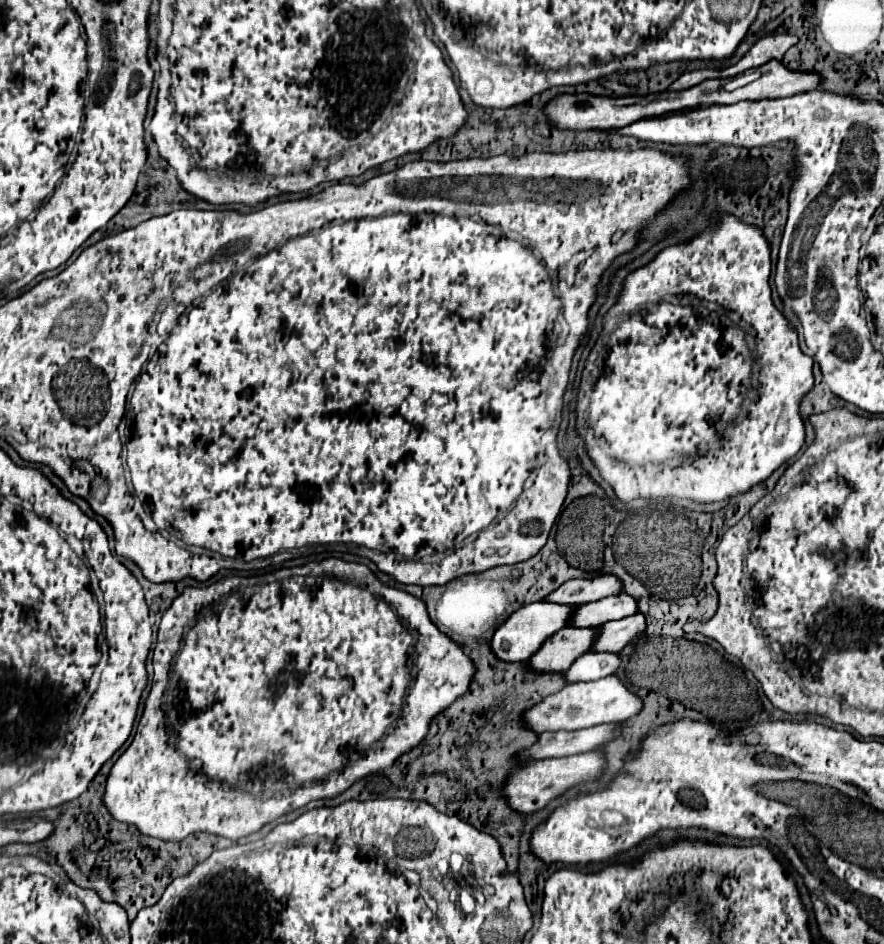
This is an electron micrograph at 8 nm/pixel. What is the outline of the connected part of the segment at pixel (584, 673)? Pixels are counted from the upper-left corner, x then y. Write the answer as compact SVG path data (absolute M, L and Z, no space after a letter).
M586 652L582 656L578 656L572 666L562 674L570 684L572 682L588 682L588 680L600 680L604 676L610 676L612 672L616 672L620 664L618 654L594 654L594 652Z

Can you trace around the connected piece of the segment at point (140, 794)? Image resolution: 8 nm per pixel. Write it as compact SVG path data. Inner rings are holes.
M328 558L328 560L324 560L324 562L309 562L309 563L307 563L307 564L305 564L305 565L301 565L301 566L296 566L296 567L293 567L293 568L280 568L280 569L277 569L277 570L275 570L275 571L272 571L272 572L269 572L269 573L265 573L265 574L263 574L263 575L259 575L259 576L257 576L257 577L256 577L256 576L252 576L252 577L249 577L249 579L250 579L250 580L251 580L251 584L250 584L250 582L248 582L248 586L244 586L244 588L238 588L238 584L246 584L246 580L242 580L242 578L224 578L224 580L220 580L220 582L216 582L216 584L212 584L212 586L208 586L208 588L186 588L186 590L184 590L184 594L180 594L180 596L178 596L178 598L176 598L176 600L174 600L174 602L172 602L172 606L170 606L170 608L168 608L168 610L166 610L166 614L164 614L164 616L162 616L162 622L160 622L160 630L158 630L158 642L156 642L156 650L153 650L153 660L152 660L152 663L153 663L153 669L154 669L154 677L153 677L153 681L154 681L154 684L152 684L152 690L150 690L150 696L148 696L148 700L146 700L146 708L144 708L144 716L142 716L142 720L140 720L140 724L138 724L138 730L136 730L136 736L134 736L134 740L132 740L132 744L130 744L130 746L128 746L128 750L126 750L126 752L124 752L124 754L122 754L122 756L120 756L120 758L118 758L118 760L116 760L116 764L114 764L114 768L112 768L112 772L110 772L110 776L108 776L108 782L106 782L106 794L104 794L104 804L106 804L106 808L108 808L108 810L110 810L110 814L112 814L112 816L114 816L114 818L116 818L116 820L122 820L122 822L128 822L128 824L134 824L134 826L136 826L136 828L138 828L138 830L140 830L140 832L142 832L142 834L146 834L146 836L154 836L154 838L160 838L160 840L172 840L172 842L178 842L178 840L184 840L184 838L186 838L186 836L188 836L188 834L192 834L192 832L208 832L208 834L218 834L218 836L224 836L224 838L230 838L230 840L238 840L238 838L242 838L242 836L248 836L248 834L252 834L252 832L256 832L256 830L260 830L260 828L262 828L262 826L264 826L264 824L266 824L266 822L270 822L270 820L274 820L274 818L278 818L278 816L282 816L282 814L286 814L286 812L292 812L292 810L296 810L296 808L300 808L300 806L306 806L306 804L308 804L308 802L312 802L312 800L320 800L320 798L334 798L334 796L338 796L338 794L340 794L340 792L344 792L344 790L346 790L346 788L350 788L350 784L354 784L354 782L356 782L356 780L360 780L360 778L362 778L362 776L366 776L366 774L372 774L372 772L378 772L378 770L384 770L384 768L388 768L388 766L390 766L390 764L394 764L394 760L396 760L396 758L398 758L398 756L400 756L400 754L402 754L402 752L408 752L408 750L410 750L410 748L412 748L412 746L414 746L414 744L418 744L418 740L424 740L424 736L426 736L426 732L428 732L428 726L430 726L430 720L434 720L434 716L438 716L438 712L442 712L442 708L446 708L446 706L450 706L450 704L452 704L452 702L454 702L454 700L456 700L456 698L458 698L458 696L462 696L462 692L466 692L466 688L468 688L468 684L470 684L470 676L474 676L474 664L472 664L472 660L470 660L470 658L468 658L468 656L466 656L466 654L464 654L464 652L462 652L462 648L458 648L458 646L456 646L456 644L454 644L454 642L452 642L452 640L450 640L450 638L446 638L446 636L444 636L444 634L442 634L442 632L438 632L438 628L436 628L436 626L434 626L434 624L430 624L430 618L428 618L428 612L426 612L426 606L424 606L424 602L422 602L422 600L418 600L418 598L414 598L414 596L410 596L410 594L406 594L406 592L402 592L402 590L396 590L396 588L388 588L388 586L384 586L384 584L382 584L382 582L380 582L380 580L378 580L378 578L374 578L374 574L372 574L372 572L370 572L370 570L368 570L368 568L366 568L366 566L364 566L364 564L356 564L356 562L344 562L344 560L338 560L338 558ZM398 618L402 618L402 622L404 622L404 624L406 624L406 626L408 626L408 628L412 628L412 630L414 630L414 632L416 632L416 634L418 634L418 640L416 640L416 648L414 648L414 634L412 634L412 632L410 632L410 630L408 630L408 628L402 628L402 622L400 622L400 620L398 620ZM188 620L190 620L190 622L194 622L194 628L190 628L190 630L188 630ZM414 650L416 650L416 654L418 654L418 656L416 656L416 666L418 666L418 676L416 676L416 678L414 678L414 682L410 682L410 672L412 672L412 670L414 670L414 656L412 656L412 654L414 654ZM166 728L170 728L170 736L178 736L178 746L174 746L174 744L172 744L172 742L170 742L170 738L168 738L168 730L166 730ZM376 742L378 742L378 746L374 746L374 748L370 748L370 752L366 752L366 756L364 756L364 757L363 757L363 758L361 758L361 759L360 759L360 760L356 760L356 761L352 761L352 762L350 762L350 758L352 758L352 756L354 756L354 754L362 754L362 752L364 752L364 748L368 748L368 746L372 746L372 744L376 744ZM314 780L324 780L324 786L302 786L302 784L310 784L310 782L314 782Z

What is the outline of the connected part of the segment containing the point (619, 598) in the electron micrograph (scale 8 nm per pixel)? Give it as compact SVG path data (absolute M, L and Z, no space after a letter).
M616 594L598 602L588 602L574 608L568 626L574 628L596 628L610 620L620 620L636 612L636 600L628 594Z

